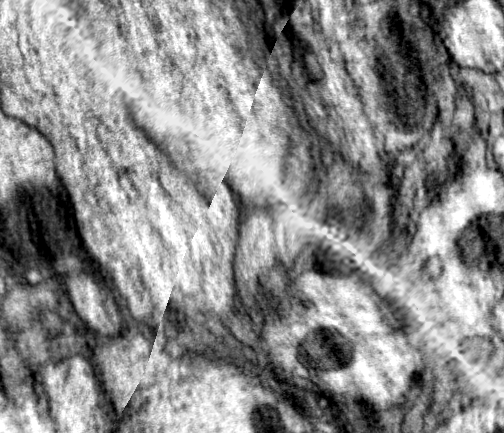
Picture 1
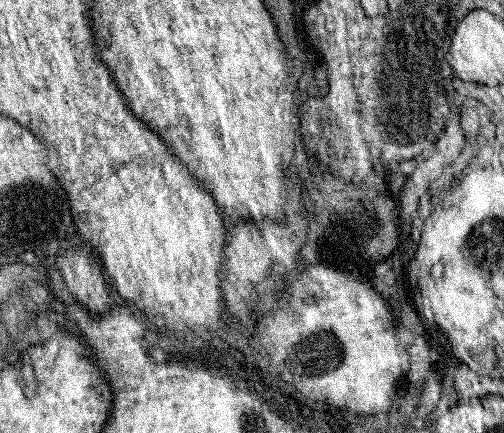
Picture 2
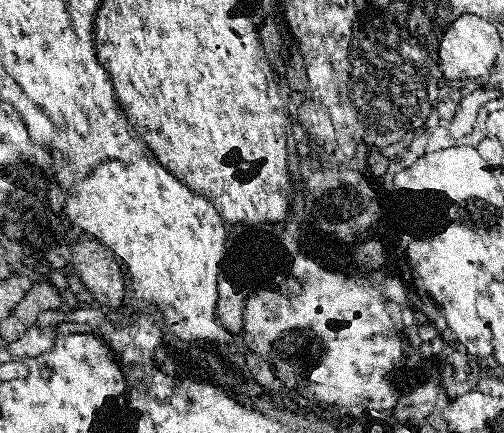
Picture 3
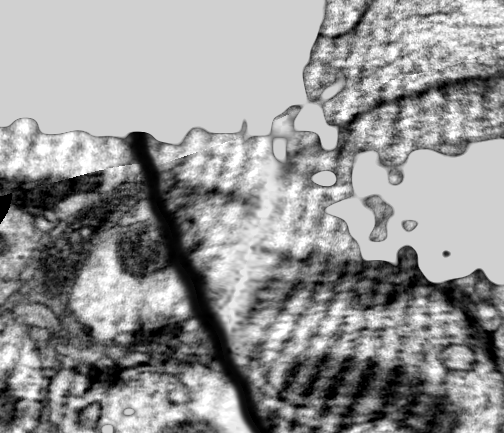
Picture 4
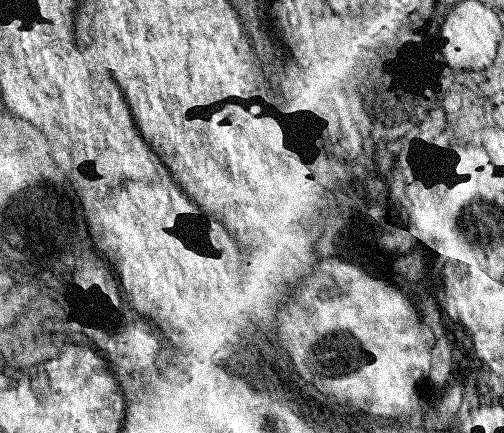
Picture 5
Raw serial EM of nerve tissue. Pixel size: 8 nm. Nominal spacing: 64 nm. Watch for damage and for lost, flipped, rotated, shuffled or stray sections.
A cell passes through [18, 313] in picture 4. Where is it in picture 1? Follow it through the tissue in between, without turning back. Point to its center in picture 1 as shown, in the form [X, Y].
[412, 426]

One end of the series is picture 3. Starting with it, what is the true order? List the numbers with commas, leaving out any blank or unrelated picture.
3, 5, 2, 1, 4

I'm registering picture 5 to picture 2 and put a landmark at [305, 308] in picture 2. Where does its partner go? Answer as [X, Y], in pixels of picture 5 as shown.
[320, 303]

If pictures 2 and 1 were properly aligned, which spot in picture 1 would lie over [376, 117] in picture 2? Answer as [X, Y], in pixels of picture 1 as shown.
[376, 102]

